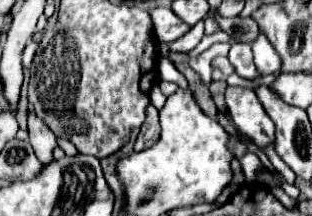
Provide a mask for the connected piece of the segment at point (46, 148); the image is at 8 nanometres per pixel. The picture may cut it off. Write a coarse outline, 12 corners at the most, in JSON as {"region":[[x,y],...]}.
{"region":[[29,113],[29,143],[43,165],[53,161],[57,139]]}

